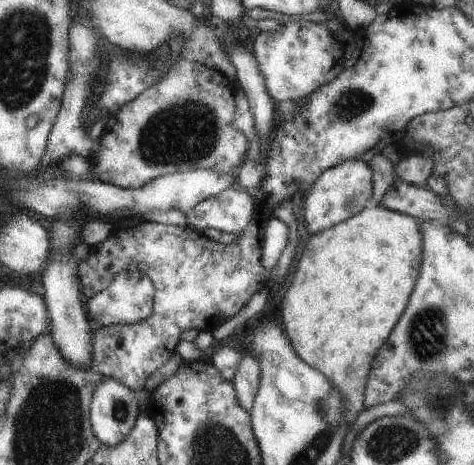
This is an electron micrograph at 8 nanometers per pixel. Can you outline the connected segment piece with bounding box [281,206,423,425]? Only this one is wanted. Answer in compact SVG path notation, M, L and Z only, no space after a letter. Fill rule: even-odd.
M366 206L358 214L312 233L298 258L292 284L282 300L282 329L295 353L331 382L347 405L346 422L353 425L365 408L366 381L379 348L388 340L392 328L406 308L419 277L423 234L413 216L382 206Z

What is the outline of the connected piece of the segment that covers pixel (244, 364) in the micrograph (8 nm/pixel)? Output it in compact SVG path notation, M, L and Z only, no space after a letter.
M245 356L236 369L236 374L232 379L235 388L238 404L248 411L252 408L254 397L256 396L261 372L259 360L254 356Z

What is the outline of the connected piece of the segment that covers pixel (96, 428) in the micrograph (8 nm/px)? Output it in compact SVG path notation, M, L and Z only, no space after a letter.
M104 376L92 395L92 432L102 445L118 446L130 434L139 412L136 392Z

